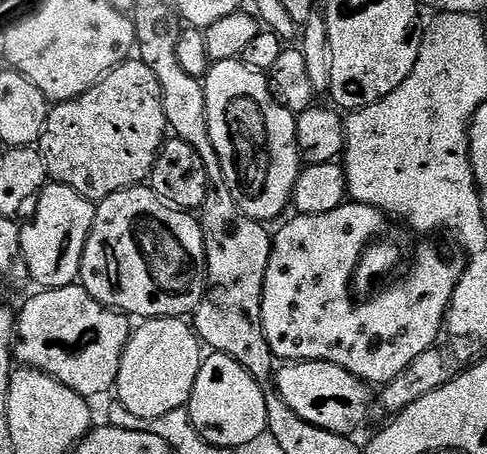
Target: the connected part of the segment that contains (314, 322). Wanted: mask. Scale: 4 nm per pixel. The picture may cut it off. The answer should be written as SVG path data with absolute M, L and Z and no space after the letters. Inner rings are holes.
M347 200L342 205L332 208L332 212L324 212L323 214L298 214L294 216L291 222L283 221L281 223L283 226L279 228L278 234L276 230L272 238L268 272L264 276L264 292L262 293L262 327L264 328L264 336L272 348L275 359L281 360L283 363L331 362L348 372L352 372L352 376L362 379L367 384L375 384L374 382L385 384L391 382L396 376L400 376L400 372L407 370L416 360L416 356L421 356L424 352L435 349L437 342L434 341L441 334L444 334L446 313L450 311L450 301L456 292L456 284L460 280L464 269L463 259L445 258L436 247L422 246L418 250L418 259L415 260L414 267L410 270L410 275L399 286L394 286L391 290L386 290L383 294L376 295L374 302L366 302L363 306L354 307L354 302L350 299L350 294L352 295L352 283L354 281L354 269L358 266L358 259L366 251L367 246L381 235L378 233L385 228L385 221L387 222L387 219L381 210L372 208L368 204L360 204L353 200Z

